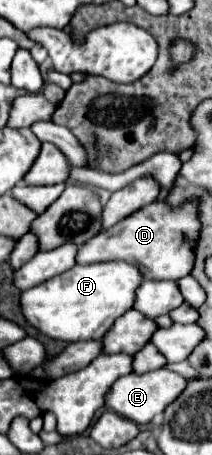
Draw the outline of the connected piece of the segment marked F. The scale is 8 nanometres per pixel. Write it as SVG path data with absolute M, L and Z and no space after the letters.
M123 260L97 262L75 268L29 288L21 296L21 310L31 326L49 338L79 342L79 340L101 340L113 322L133 308L135 290L141 286L141 272Z

